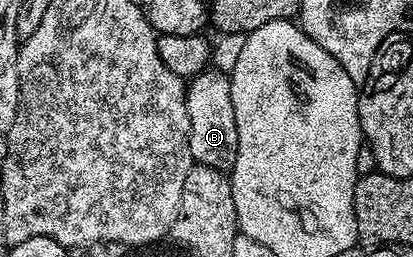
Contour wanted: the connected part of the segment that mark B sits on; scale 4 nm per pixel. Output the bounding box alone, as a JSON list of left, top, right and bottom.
[185,70,237,173]

